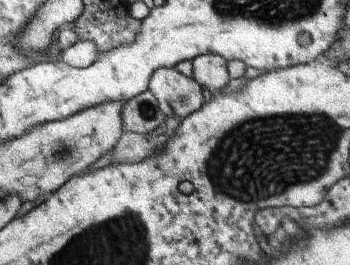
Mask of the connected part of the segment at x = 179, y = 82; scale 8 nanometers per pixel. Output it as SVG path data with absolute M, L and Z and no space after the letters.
M174 67L158 68L148 82L148 89L166 117L185 118L204 103L203 87Z

